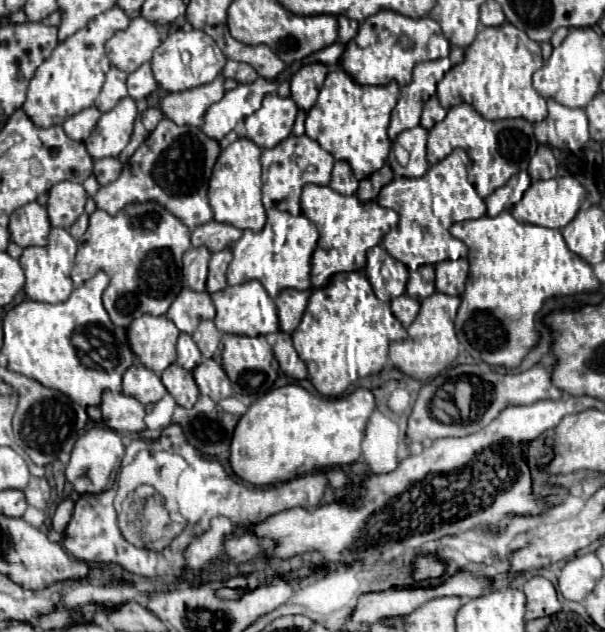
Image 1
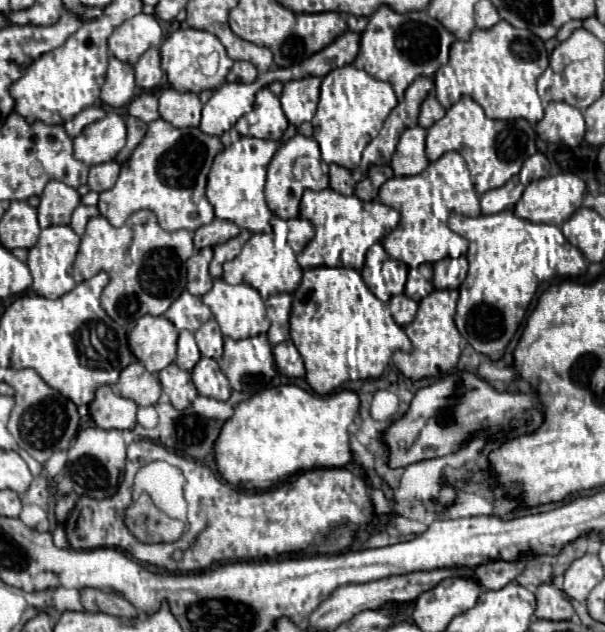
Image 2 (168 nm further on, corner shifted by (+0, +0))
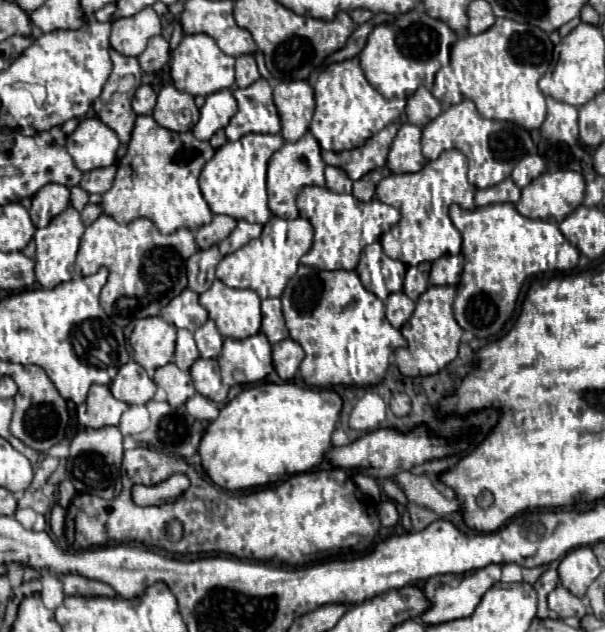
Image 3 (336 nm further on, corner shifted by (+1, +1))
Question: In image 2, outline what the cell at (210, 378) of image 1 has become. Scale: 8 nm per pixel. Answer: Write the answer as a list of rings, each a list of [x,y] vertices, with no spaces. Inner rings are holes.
[[[201,357],[199,363],[193,367],[193,383],[199,391],[199,395],[217,399],[217,401],[227,401],[231,395],[231,387],[223,371],[219,369],[215,359]]]

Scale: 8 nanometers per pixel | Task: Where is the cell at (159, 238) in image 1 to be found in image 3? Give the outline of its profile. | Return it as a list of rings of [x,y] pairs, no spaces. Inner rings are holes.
[[[102,214],[86,228],[80,240],[74,274],[96,274],[102,266],[110,270],[108,282],[100,292],[100,306],[118,326],[124,328],[136,318],[158,316],[160,310],[186,288],[186,260],[196,250],[194,236],[186,228],[162,234],[146,218],[138,218],[130,224],[116,224],[108,214]]]

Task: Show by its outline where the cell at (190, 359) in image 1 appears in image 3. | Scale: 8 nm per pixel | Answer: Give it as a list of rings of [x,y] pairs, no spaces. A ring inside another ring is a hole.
[[[178,330],[176,340],[176,352],[174,352],[174,364],[180,370],[188,370],[198,358],[198,348],[194,342],[194,336],[190,330]]]

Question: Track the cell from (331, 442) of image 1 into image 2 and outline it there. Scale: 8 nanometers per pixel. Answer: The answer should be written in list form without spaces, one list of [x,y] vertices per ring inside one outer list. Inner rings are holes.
[[[297,385],[263,389],[241,401],[225,421],[215,445],[217,471],[229,485],[251,491],[269,489],[269,481],[305,469],[345,467],[351,461],[349,425],[355,421],[359,397],[353,391],[313,395]]]

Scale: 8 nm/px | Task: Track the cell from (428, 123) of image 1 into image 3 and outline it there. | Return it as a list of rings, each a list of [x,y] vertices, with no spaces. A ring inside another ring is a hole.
[[[418,88],[410,98],[408,98],[408,104],[406,104],[406,118],[410,124],[416,124],[416,126],[426,126],[430,120],[434,120],[438,114],[442,112],[442,106],[440,102],[432,96],[430,90],[426,88]]]

